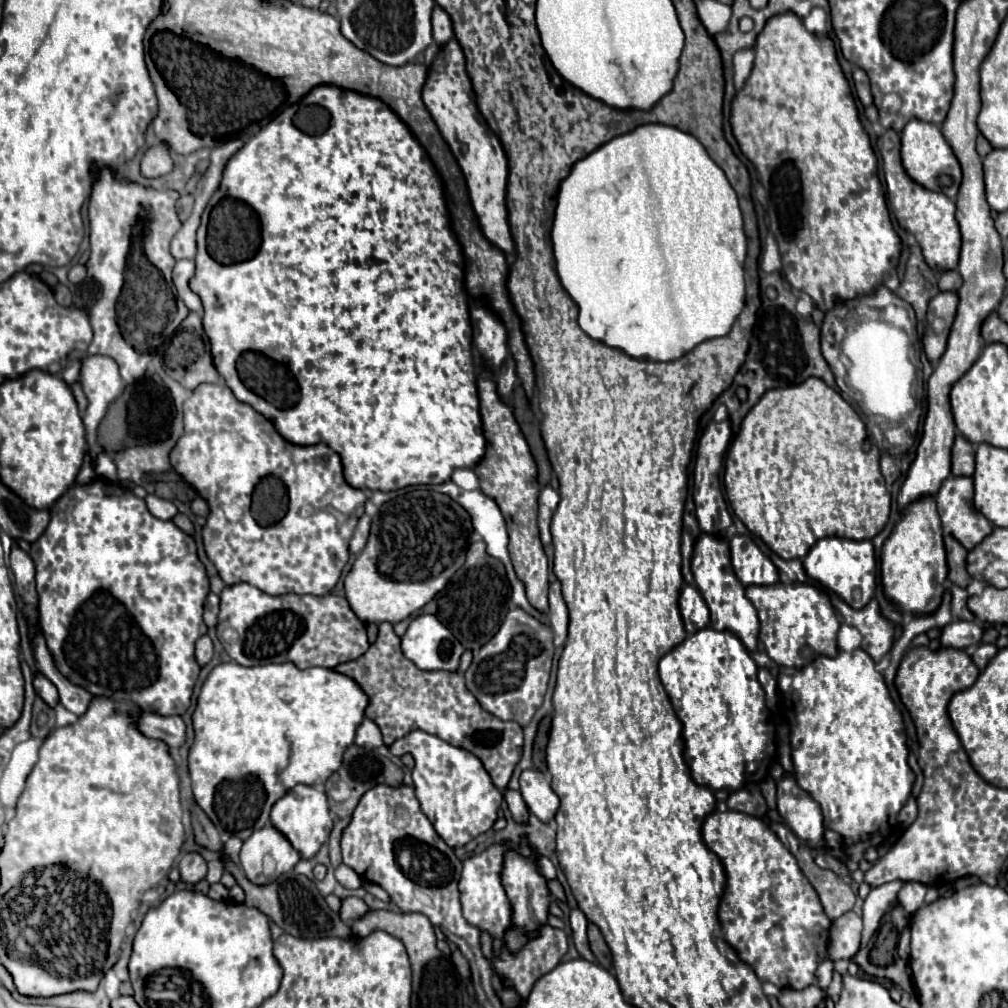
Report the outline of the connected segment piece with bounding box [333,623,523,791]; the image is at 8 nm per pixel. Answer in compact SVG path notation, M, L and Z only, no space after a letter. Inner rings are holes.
M381 623L377 641L367 649L367 653L359 659L337 665L333 671L351 677L369 697L365 717L379 725L385 745L391 745L415 729L437 735L453 747L473 753L487 769L493 785L499 791L505 791L509 777L521 759L523 731L515 721L503 723L495 715L483 711L473 693L465 687L463 673L471 663L471 653L463 653L459 673L421 671L403 655L399 643L401 639L395 635L391 623ZM363 669L367 669L367 673Z

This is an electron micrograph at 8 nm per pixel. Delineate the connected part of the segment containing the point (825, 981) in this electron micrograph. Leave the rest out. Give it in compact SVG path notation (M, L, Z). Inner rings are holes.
M825 959L825 961L819 965L817 977L819 977L819 987L821 987L821 989L827 989L831 983L831 977L833 977L833 961L831 961L831 959Z

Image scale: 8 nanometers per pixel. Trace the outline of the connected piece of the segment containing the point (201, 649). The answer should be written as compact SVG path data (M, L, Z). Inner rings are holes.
M203 635L197 639L197 645L195 645L195 657L197 657L197 663L199 665L205 665L211 657L213 657L213 641L209 639L209 635Z

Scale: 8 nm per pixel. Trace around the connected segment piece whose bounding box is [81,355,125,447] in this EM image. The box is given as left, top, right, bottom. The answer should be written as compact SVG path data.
M93 355L93 357L83 359L81 385L89 401L85 417L83 417L83 425L87 431L87 443L95 447L97 425L107 413L109 405L123 393L125 385L119 375L117 363L105 355Z

